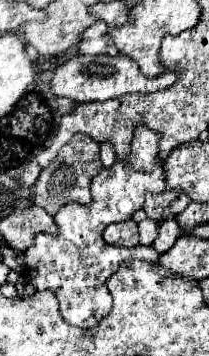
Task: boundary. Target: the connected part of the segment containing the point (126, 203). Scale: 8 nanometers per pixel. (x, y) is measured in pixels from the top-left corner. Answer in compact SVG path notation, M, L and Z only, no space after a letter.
M137 126L133 142L131 142L131 162L115 162L109 170L101 170L93 180L91 180L91 196L93 202L83 206L83 204L65 204L59 208L59 212L55 214L55 224L57 224L57 234L35 234L33 244L23 252L25 256L25 272L23 276L29 278L29 284L35 286L35 290L51 290L57 300L59 300L59 310L61 316L67 324L71 326L79 326L79 328L93 328L99 324L99 320L103 320L109 312L111 312L111 296L107 290L107 280L111 278L111 274L115 274L115 270L119 266L123 266L129 260L147 260L147 262L155 262L159 258L159 252L155 252L153 248L145 248L145 246L135 246L131 250L123 250L123 248L111 248L103 242L103 230L111 224L111 222L125 222L131 220L131 216L143 208L143 196L145 192L157 194L163 192L163 168L157 160L157 142L159 142L159 134L147 130L145 126Z

